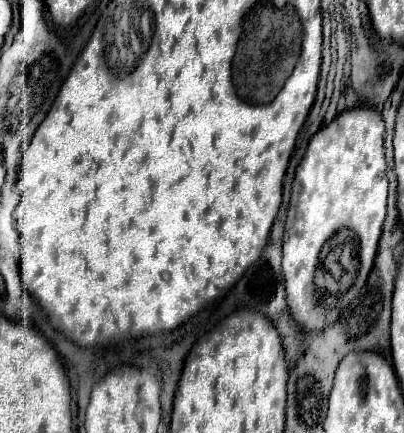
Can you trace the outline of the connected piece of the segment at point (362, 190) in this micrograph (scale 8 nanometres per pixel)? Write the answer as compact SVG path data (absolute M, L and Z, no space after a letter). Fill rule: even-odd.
M367 106L341 112L329 126L321 128L309 142L297 166L291 202L283 234L283 278L287 306L303 330L323 330L331 316L313 298L315 270L323 244L341 228L353 230L361 240L359 282L365 284L377 254L381 226L387 216L387 162L383 154L383 118Z

